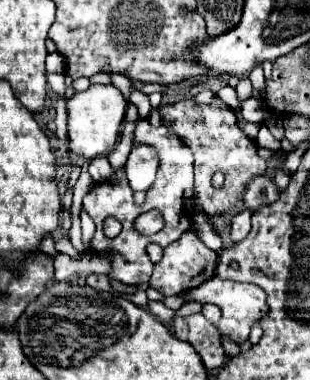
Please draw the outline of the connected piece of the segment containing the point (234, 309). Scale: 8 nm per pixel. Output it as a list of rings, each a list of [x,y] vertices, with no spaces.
[[[213,277],[205,283],[201,283],[197,289],[189,291],[189,301],[199,301],[199,303],[215,303],[221,309],[221,319],[217,323],[217,329],[233,339],[235,343],[243,343],[249,337],[249,331],[255,321],[267,313],[267,303],[265,295],[257,285],[247,285],[247,283],[237,283],[237,281],[223,281],[219,277]]]

